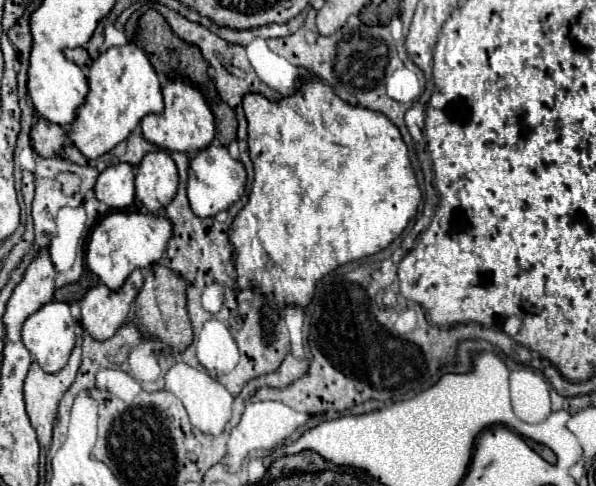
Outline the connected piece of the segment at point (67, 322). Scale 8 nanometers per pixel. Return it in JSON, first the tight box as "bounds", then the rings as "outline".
{"bounds":[22,300,76,372],"outline":[[[58,300],[44,304],[38,312],[34,312],[24,322],[22,340],[24,340],[24,346],[30,350],[32,358],[40,362],[44,372],[58,372],[68,362],[68,356],[76,344],[76,320],[70,314],[70,306]]]}

